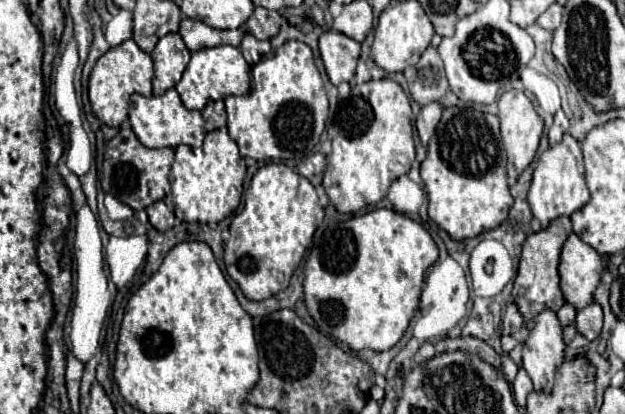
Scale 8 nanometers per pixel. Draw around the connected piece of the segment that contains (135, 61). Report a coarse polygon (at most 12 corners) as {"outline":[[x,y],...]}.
{"outline":[[134,41],[112,47],[90,73],[92,113],[128,119],[130,95],[152,95],[152,57]]}

